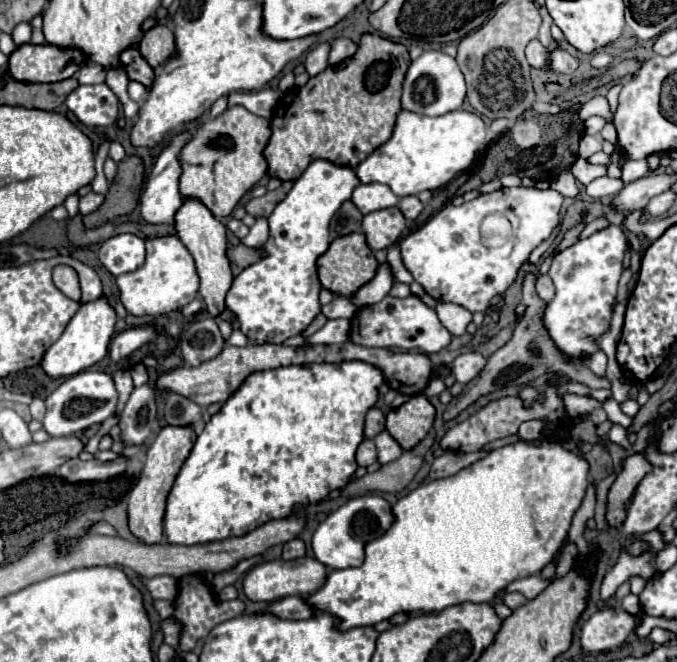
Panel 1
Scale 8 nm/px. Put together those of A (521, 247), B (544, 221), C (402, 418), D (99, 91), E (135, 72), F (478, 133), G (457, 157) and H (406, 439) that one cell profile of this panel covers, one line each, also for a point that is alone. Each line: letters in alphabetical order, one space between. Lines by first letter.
A B
C H
D
E
F G

